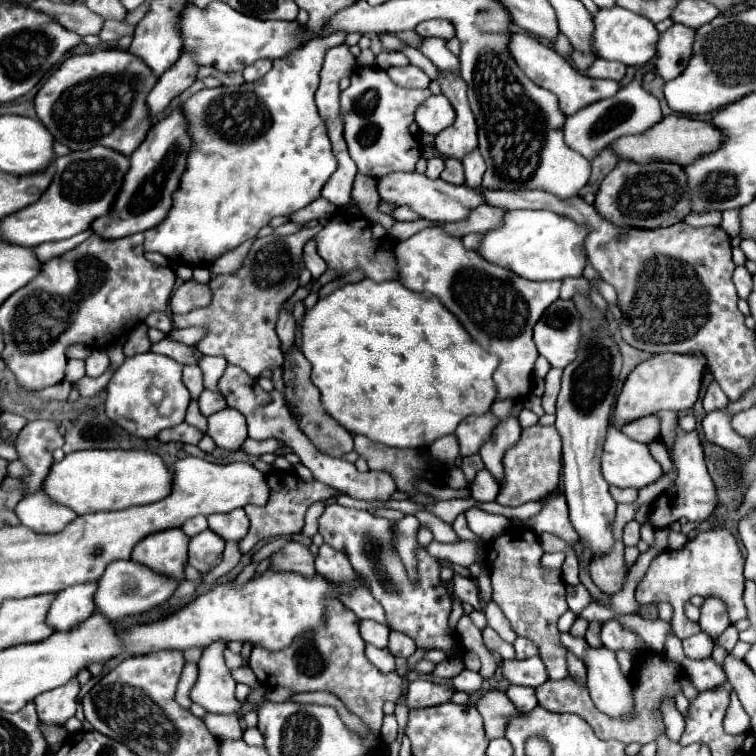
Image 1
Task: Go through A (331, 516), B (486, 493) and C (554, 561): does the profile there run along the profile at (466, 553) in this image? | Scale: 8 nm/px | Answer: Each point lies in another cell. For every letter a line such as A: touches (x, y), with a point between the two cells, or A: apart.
A: touches (431, 554)
B: apart
C: apart

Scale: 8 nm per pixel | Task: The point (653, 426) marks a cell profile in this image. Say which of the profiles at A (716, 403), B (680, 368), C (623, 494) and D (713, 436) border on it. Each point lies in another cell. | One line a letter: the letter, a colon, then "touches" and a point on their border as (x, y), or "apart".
A: apart
B: touches (637, 419)
C: apart
D: apart

